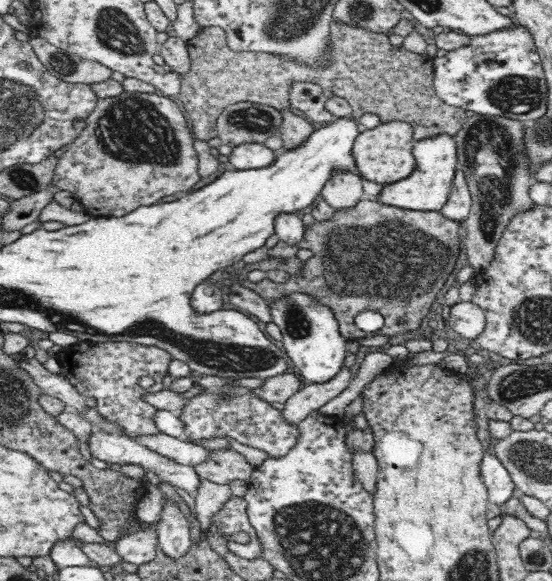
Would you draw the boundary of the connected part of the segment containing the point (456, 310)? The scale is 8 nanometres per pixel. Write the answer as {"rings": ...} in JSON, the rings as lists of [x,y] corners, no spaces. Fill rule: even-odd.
{"rings":[[[458,301],[450,307],[447,317],[453,333],[459,333],[464,338],[475,339],[480,336],[486,324],[484,311],[472,301]]]}

